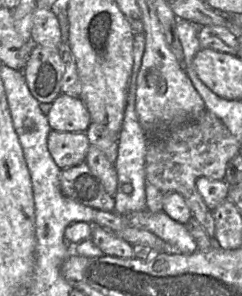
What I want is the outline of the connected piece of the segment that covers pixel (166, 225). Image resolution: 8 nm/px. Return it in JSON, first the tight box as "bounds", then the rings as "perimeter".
{"bounds":[123,209,198,254],"perimeter":[[[145,209],[123,216],[126,216],[133,226],[146,229],[175,246],[179,250],[179,254],[192,254],[198,250],[196,241],[188,232],[186,224],[173,220],[163,210],[153,213]]]}

